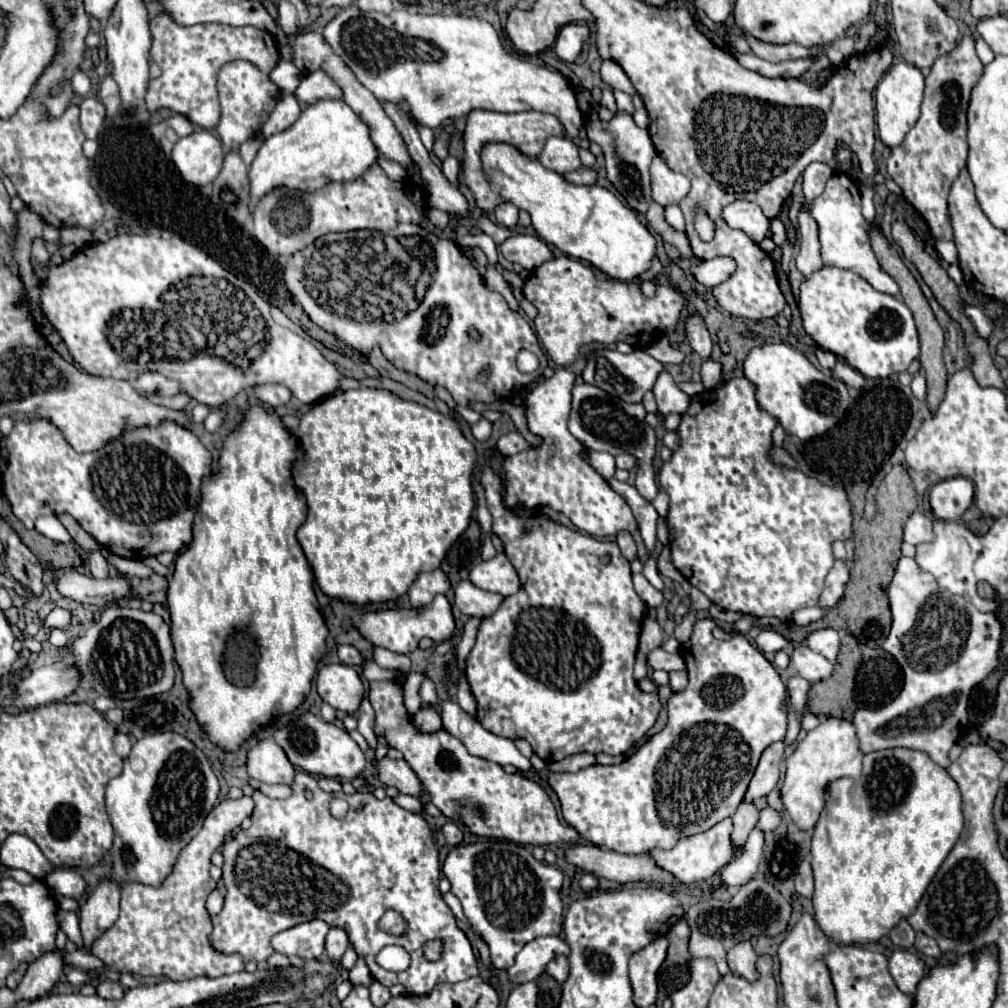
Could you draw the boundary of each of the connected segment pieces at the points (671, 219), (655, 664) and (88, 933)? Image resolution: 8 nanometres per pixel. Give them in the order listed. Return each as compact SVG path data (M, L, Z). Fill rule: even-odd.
M668 205L668 207L664 209L664 219L666 219L666 223L668 223L670 227L674 227L676 231L686 233L684 217L682 217L682 211L680 211L680 207L678 207L678 205Z
M662 647L652 649L646 655L646 663L652 669L664 669L664 671L674 671L674 669L684 669L684 659L680 659L678 653L666 653Z
M104 879L98 883L88 901L80 907L80 931L86 949L90 949L92 943L116 923L118 913L120 913L120 887Z

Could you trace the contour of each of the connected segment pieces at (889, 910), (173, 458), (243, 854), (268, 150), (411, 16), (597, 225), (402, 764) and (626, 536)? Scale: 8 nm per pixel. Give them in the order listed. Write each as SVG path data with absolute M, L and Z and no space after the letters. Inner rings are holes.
M894 747L894 749L884 749L884 751L874 751L874 753L866 753L864 761L862 761L862 773L858 779L850 779L850 777L842 777L836 779L828 785L826 789L826 805L820 813L820 819L814 827L814 835L812 835L812 869L814 869L814 881L816 881L816 889L814 889L814 919L818 923L818 927L822 929L822 933L830 939L834 939L836 943L872 943L878 941L882 935L886 935L892 927L896 927L896 923L908 915L912 915L912 911L916 911L916 903L922 899L928 883L932 881L932 877L936 875L936 871L940 869L940 865L944 863L946 855L952 851L956 839L960 837L960 831L964 827L964 817L962 817L962 797L960 797L960 789L956 785L956 781L948 775L948 771L940 765L936 765L928 753L924 751L916 751L916 749L904 749L904 747Z
M36 421L36 423L14 423L14 429L12 433L8 435L6 439L6 449L8 449L8 465L2 473L2 489L4 489L4 495L6 499L10 501L10 507L12 507L12 513L24 523L26 529L34 529L34 521L36 517L40 515L60 515L60 513L68 513L72 515L80 527L90 533L102 547L106 547L110 553L114 555L120 555L120 557L128 557L128 559L146 559L146 557L152 557L152 555L158 555L162 551L172 551L172 553L178 553L184 545L190 543L192 539L192 521L194 521L194 513L196 513L196 507L200 503L200 483L202 483L202 477L208 475L212 471L212 457L208 453L208 449L198 441L198 437L188 429L188 427L182 427L178 425L176 421L162 421L158 423L156 427L126 427L118 439L114 439L112 443L104 445L102 449L98 451L92 451L92 453L76 453L72 451L72 447L68 447L68 443L64 443L64 437L60 435L60 431L56 431L56 427L48 425L46 421Z
M298 771L296 777L294 777L294 783L292 783L290 787L292 787L292 795L290 795L288 799L270 799L270 797L266 797L262 791L254 791L254 803L256 803L256 807L254 807L254 813L252 813L252 827L248 829L248 833L246 833L246 831L240 831L234 839L230 839L230 841L226 841L226 843L222 845L222 855L224 855L224 865L222 865L224 875L222 875L222 881L224 881L224 887L226 887L226 897L224 897L224 907L222 907L222 911L212 919L214 929L212 929L212 933L210 933L210 945L212 945L216 951L226 953L226 955L230 955L230 953L242 955L244 963L248 963L248 961L264 963L264 961L272 955L272 945L270 945L272 935L276 935L276 933L280 933L280 931L284 931L284 929L290 929L290 927L294 927L294 925L312 921L312 919L322 919L322 921L326 921L330 927L340 927L340 929L344 929L344 931L348 933L348 939L350 939L354 951L356 951L360 957L364 957L364 961L366 961L366 965L368 965L372 977L374 977L376 981L380 981L382 985L386 985L386 987L392 987L392 985L400 983L400 985L406 987L406 991L408 991L410 995L428 995L438 983L458 983L458 981L464 981L464 979L476 977L476 975L478 975L478 963L476 963L476 957L474 957L474 953L472 953L472 945L470 945L466 933L458 927L454 913L452 913L450 907L444 903L442 893L440 893L440 889L438 889L438 883L440 883L440 859L438 859L436 843L434 843L434 839L432 839L432 829L430 829L428 821L424 819L424 815L418 815L418 813L412 813L412 811L406 811L406 809L398 807L390 797L378 801L370 791L364 791L364 793L358 791L358 793L354 793L354 795L326 793L326 791L322 791L322 789L318 787L316 779L310 777L306 771ZM306 789L312 791L312 799L306 797ZM332 797L346 797L346 801L350 803L348 815L346 815L344 819L334 819L334 817L330 815L328 805L330 805ZM388 909L394 909L396 913L400 913L400 915L406 919L408 929L404 931L404 935L396 937L396 935L390 935L390 933L386 933L386 931L382 931L382 929L378 927L380 917L382 917ZM432 939L440 939L440 941L442 941L442 957L440 957L440 961L428 961L428 959L424 957L422 947L424 947L426 941L432 941ZM386 945L400 945L400 947L404 947L404 949L410 953L410 959L412 959L412 961L410 961L410 967L408 967L406 971L402 971L402 973L384 971L384 969L374 961L376 955L380 953L380 949L384 949Z
M342 99L314 103L302 111L300 119L292 127L268 137L262 143L256 159L248 169L250 213L258 201L276 187L290 187L312 193L330 181L356 179L370 165L374 165L376 155L378 151L370 139L368 127Z
M350 5L346 9L342 9L342 13L338 13L322 31L322 37L324 41L332 47L332 51L342 57L342 61L352 69L352 73L356 75L356 79L368 89L372 91L372 95L380 101L380 103L394 103L394 105L400 105L402 101L408 105L408 113L406 117L412 119L416 125L422 125L422 127L430 127L430 129L438 129L444 121L448 119L454 119L454 117L464 117L468 115L470 111L474 109L488 109L488 111L502 111L502 113L518 113L518 111L542 111L542 113L550 113L554 117L558 117L566 129L566 135L570 139L574 139L580 131L580 127L586 123L586 117L584 113L580 111L578 107L578 101L576 101L576 91L572 89L572 85L562 77L562 73L554 71L546 67L540 62L534 61L530 56L521 56L519 54L508 53L500 39L498 39L498 33L494 31L494 27L484 21L484 19L478 19L478 17L462 17L462 15L452 15L452 17L446 17L446 15L420 15L420 13L408 13L408 11L392 11L390 15L380 15L380 13L362 13L356 5Z
M488 143L482 149L482 167L484 167L490 183L500 187L500 195L506 201L510 201L516 207L526 209L530 213L532 227L536 229L540 239L558 247L564 255L588 261L596 269L604 271L610 279L618 279L618 281L632 281L650 269L652 259L656 257L656 239L648 231L648 227L640 223L634 209L626 207L612 191L608 191L600 185L586 187L586 185L566 183L562 179L562 175L548 171L546 167L542 167L542 163L538 159L530 159L506 143Z
M384 757L384 759L376 761L376 771L378 771L378 779L386 787L396 787L400 793L420 797L422 783L404 759Z
M620 531L616 541L618 541L618 545L620 545L622 555L624 555L628 561L634 561L634 559L636 559L636 543L634 543L634 537L632 537L628 531Z

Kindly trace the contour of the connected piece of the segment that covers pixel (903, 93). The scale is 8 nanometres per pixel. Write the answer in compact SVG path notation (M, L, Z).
M896 63L888 69L888 73L882 77L882 81L876 87L876 125L882 143L888 149L898 147L906 133L914 127L914 123L920 117L920 103L924 93L924 75L918 67L912 67L908 63Z

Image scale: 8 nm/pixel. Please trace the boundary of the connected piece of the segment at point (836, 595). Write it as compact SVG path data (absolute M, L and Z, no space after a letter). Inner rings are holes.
M840 559L834 561L834 567L826 577L826 587L820 595L820 603L818 603L820 607L834 607L840 601L848 583L848 573L850 573L848 561L840 561Z

